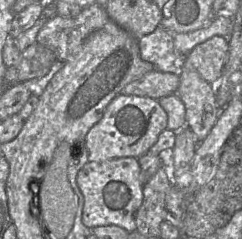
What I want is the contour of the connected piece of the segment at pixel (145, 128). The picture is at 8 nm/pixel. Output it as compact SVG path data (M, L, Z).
M121 93L108 104L102 118L86 134L88 160L103 162L122 157L139 158L149 151L166 128L167 114L158 100Z

